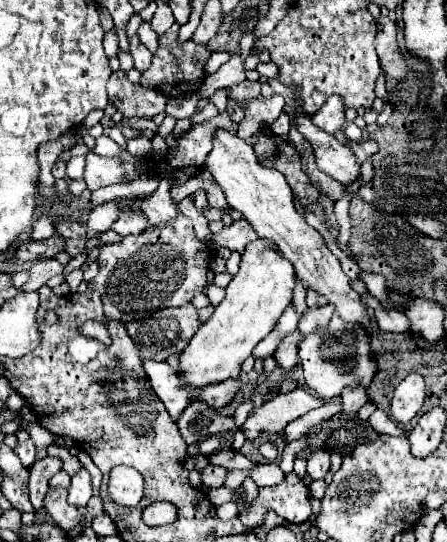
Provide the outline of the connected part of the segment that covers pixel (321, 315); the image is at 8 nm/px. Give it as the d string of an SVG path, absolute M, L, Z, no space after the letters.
M323 306L323 308L315 308L315 310L307 310L305 316L299 320L299 330L301 334L311 334L319 328L327 328L329 320L333 314L333 306Z

